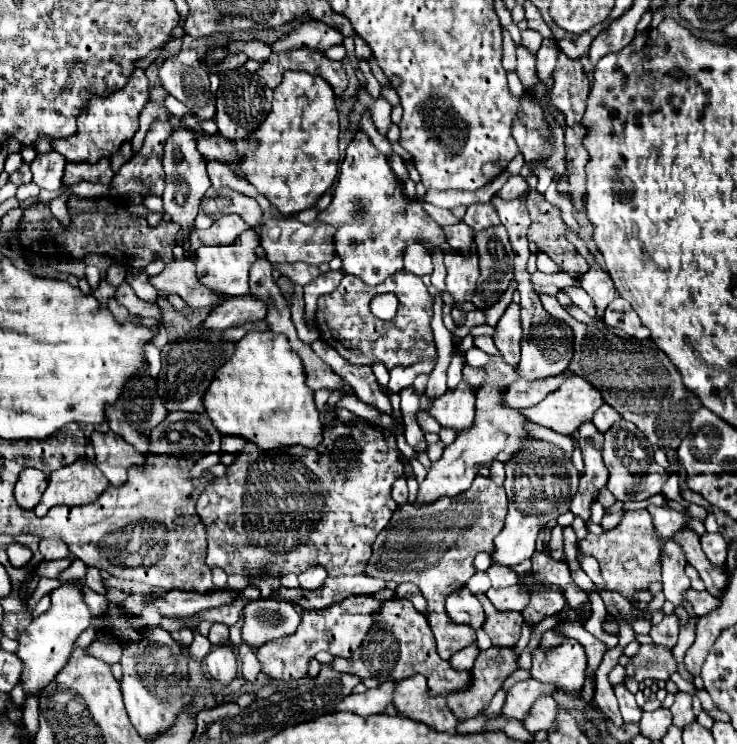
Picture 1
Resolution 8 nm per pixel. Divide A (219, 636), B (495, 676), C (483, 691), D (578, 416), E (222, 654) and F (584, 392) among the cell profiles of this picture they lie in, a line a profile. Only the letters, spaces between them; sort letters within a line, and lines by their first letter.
A
B C
D F
E

